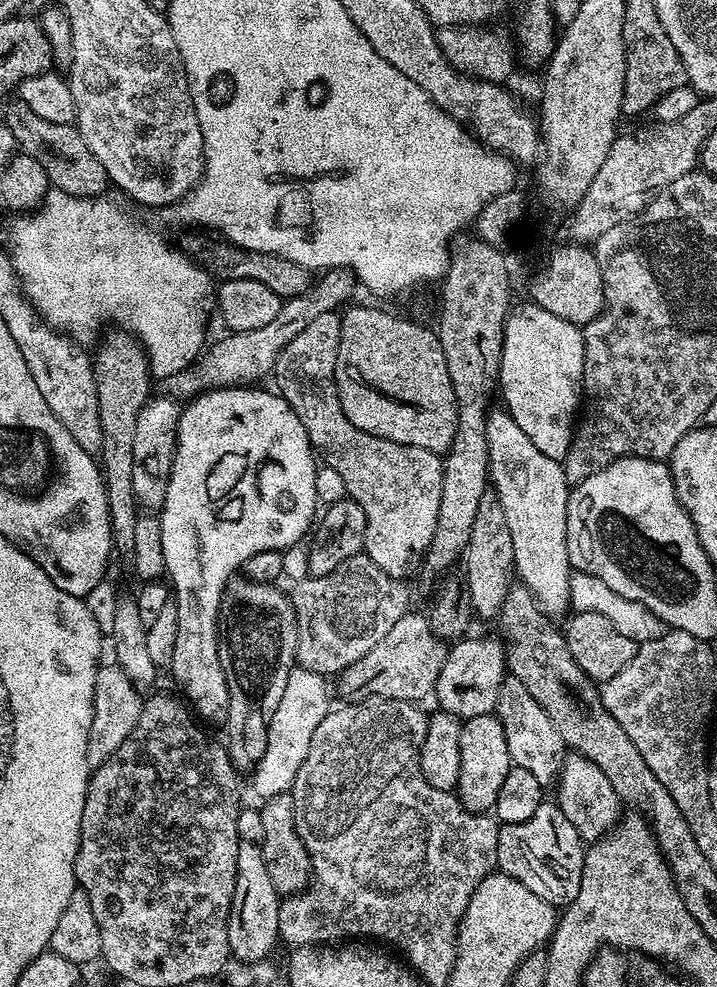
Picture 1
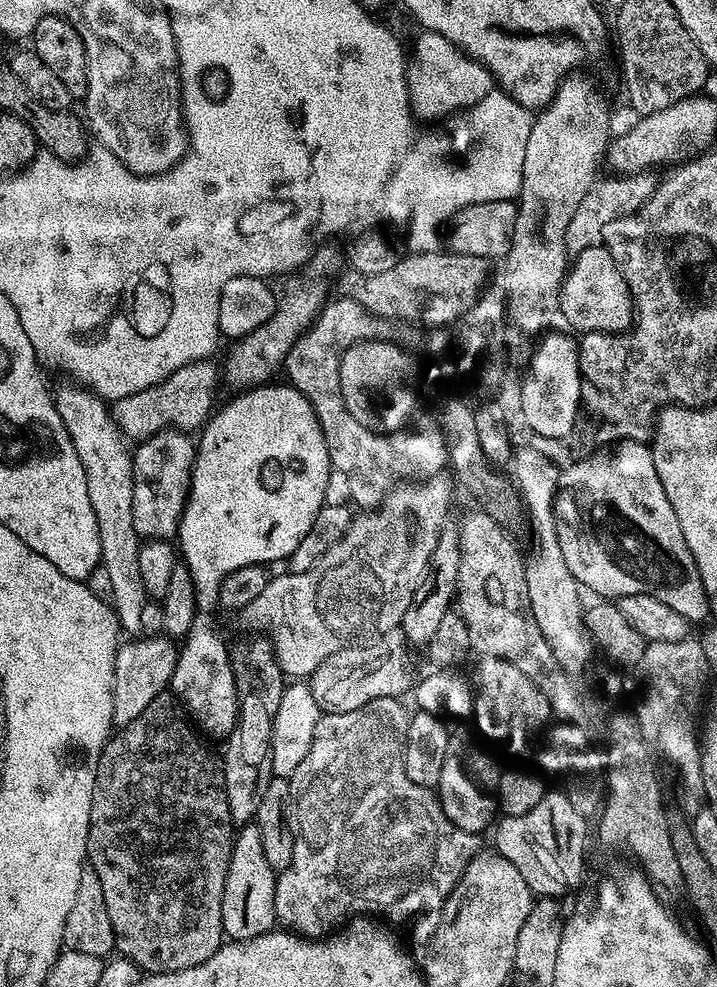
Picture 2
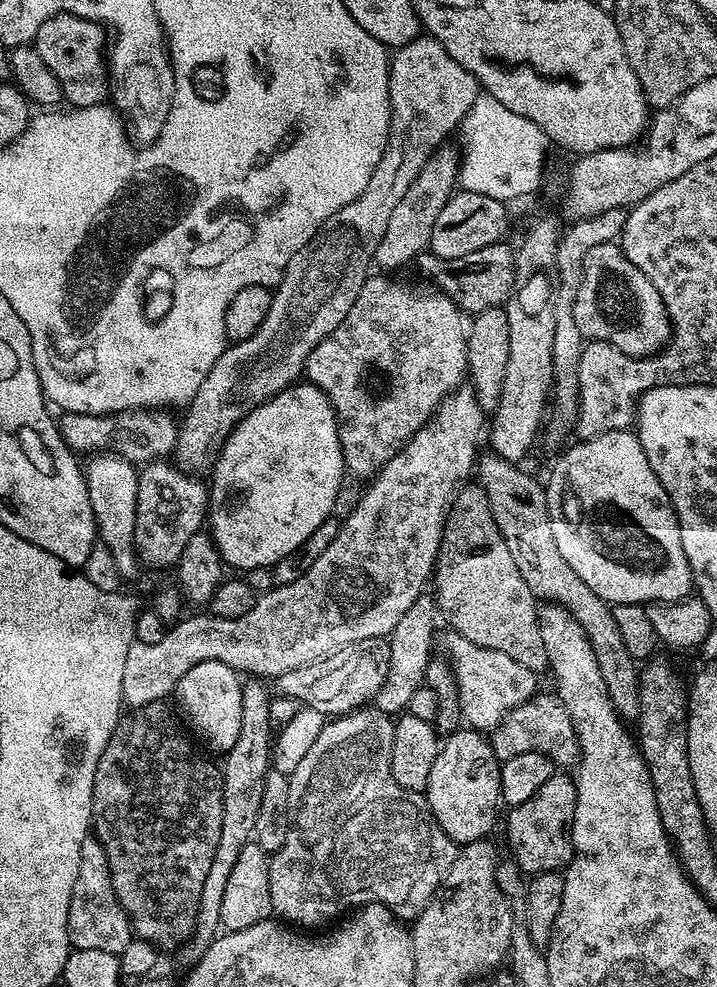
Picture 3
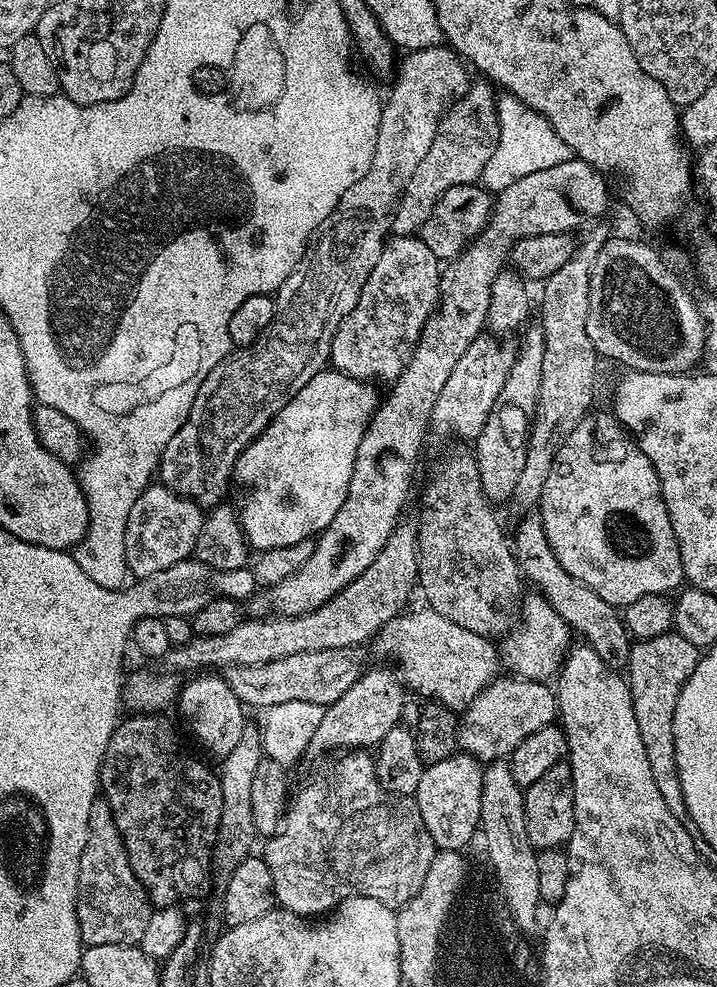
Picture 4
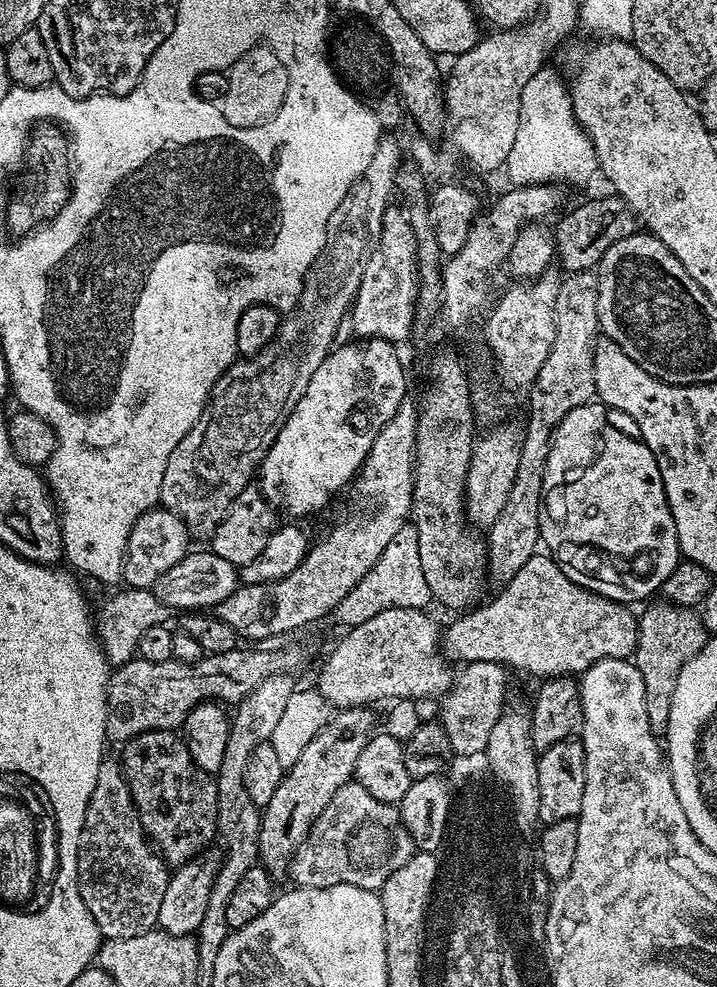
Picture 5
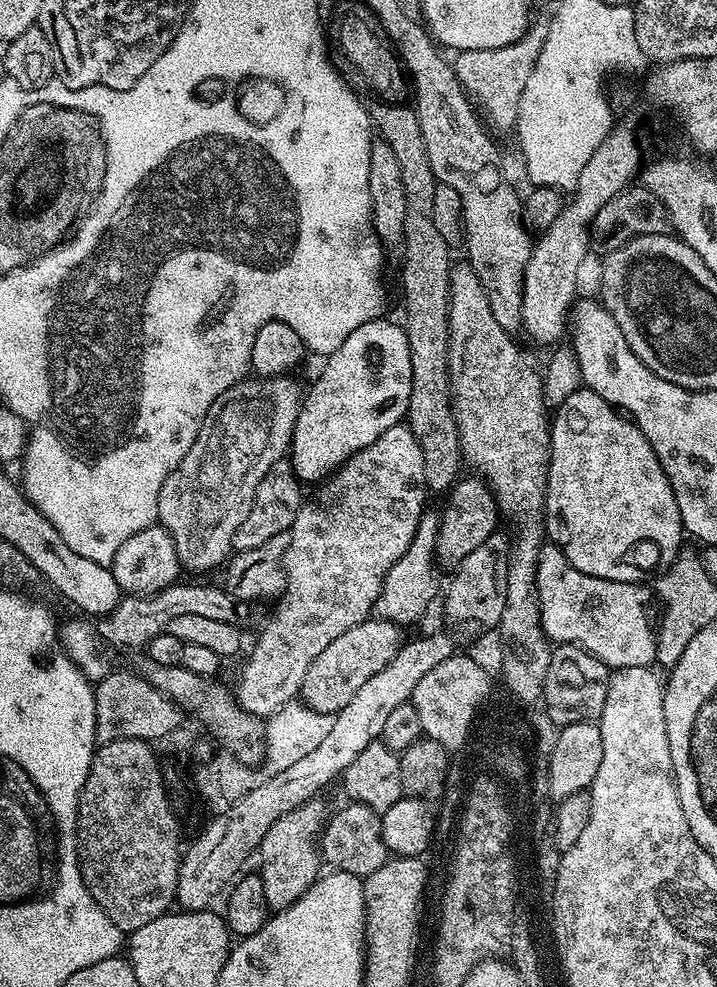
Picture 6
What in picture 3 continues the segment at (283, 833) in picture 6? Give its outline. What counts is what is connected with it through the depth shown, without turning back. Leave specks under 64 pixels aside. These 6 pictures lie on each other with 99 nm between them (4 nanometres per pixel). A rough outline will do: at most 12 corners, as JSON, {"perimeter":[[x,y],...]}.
{"perimeter":[[422,594],[387,637],[375,707],[403,713],[434,658],[438,607]]}

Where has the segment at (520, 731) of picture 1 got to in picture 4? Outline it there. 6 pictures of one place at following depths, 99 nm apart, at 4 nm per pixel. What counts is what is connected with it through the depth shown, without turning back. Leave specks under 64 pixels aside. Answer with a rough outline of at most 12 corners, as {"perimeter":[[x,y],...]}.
{"perimeter":[[427,606],[374,644],[413,688],[468,708],[502,672],[489,637]]}

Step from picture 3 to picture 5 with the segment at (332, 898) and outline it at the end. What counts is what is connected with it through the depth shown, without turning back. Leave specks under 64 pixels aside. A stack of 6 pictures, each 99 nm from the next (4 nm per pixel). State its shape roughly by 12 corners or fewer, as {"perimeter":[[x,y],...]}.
{"perimeter":[[350,782],[292,855],[302,888],[376,892],[415,856],[399,807]]}

